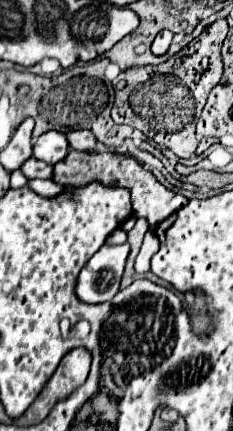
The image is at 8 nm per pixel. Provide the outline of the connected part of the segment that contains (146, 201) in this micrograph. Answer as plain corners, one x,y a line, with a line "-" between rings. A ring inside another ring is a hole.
71,149
67,153
67,157
59,163
53,165
55,173
51,177
53,183
57,185
85,185
87,181
101,181
105,185
119,185
119,187
129,187
131,189
131,203
133,203
133,213
137,217
143,217
149,221
151,229
155,229
155,225
159,225
159,221
167,219
171,213
175,213
177,209
181,209
183,205
187,205
187,197
169,191
167,187
163,187
155,175
147,169
143,169
143,165
131,157
131,155
121,155
115,151
75,151

